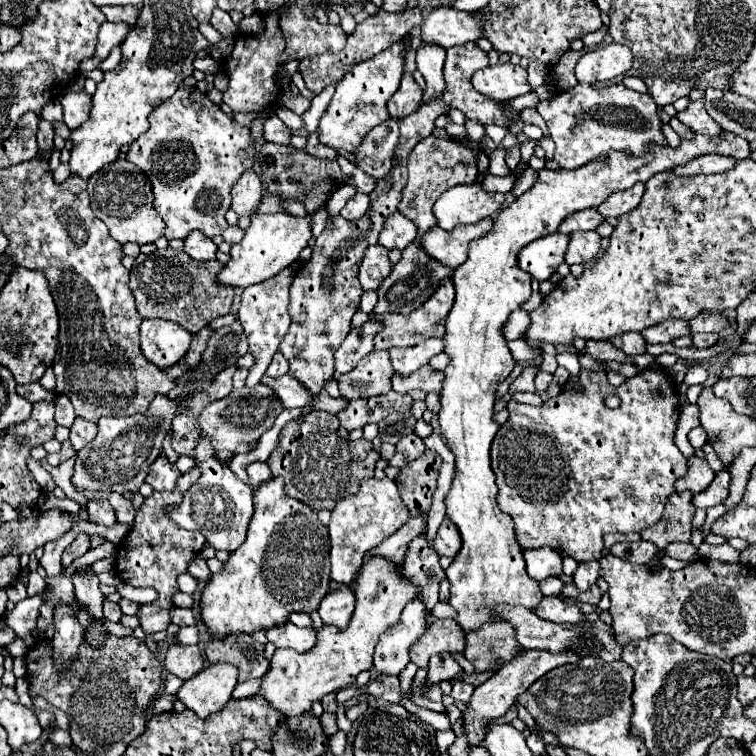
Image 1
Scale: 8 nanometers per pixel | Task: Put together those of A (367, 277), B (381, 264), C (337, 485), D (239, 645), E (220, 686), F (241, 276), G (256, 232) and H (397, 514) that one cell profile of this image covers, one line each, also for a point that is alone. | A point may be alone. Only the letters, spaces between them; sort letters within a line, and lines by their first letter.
A B
C
D
E
F G
H

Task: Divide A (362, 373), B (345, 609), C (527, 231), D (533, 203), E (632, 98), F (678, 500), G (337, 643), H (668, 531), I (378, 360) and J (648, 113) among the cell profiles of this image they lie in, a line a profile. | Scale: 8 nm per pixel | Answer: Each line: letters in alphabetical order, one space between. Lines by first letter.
A I
B
C D
E J
F H
G

